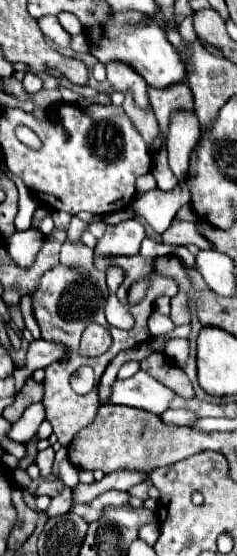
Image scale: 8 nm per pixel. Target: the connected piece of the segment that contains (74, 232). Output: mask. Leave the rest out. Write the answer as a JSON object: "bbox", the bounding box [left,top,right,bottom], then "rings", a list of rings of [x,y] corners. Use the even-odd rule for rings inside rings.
{"bbox":[67,216,89,242],"rings":[[[73,216],[73,220],[71,220],[71,226],[69,226],[69,230],[67,230],[67,236],[69,236],[69,240],[71,242],[77,242],[77,240],[81,240],[81,234],[83,234],[83,230],[87,230],[89,228],[89,222],[83,222],[83,220],[79,220],[77,216]]]}

